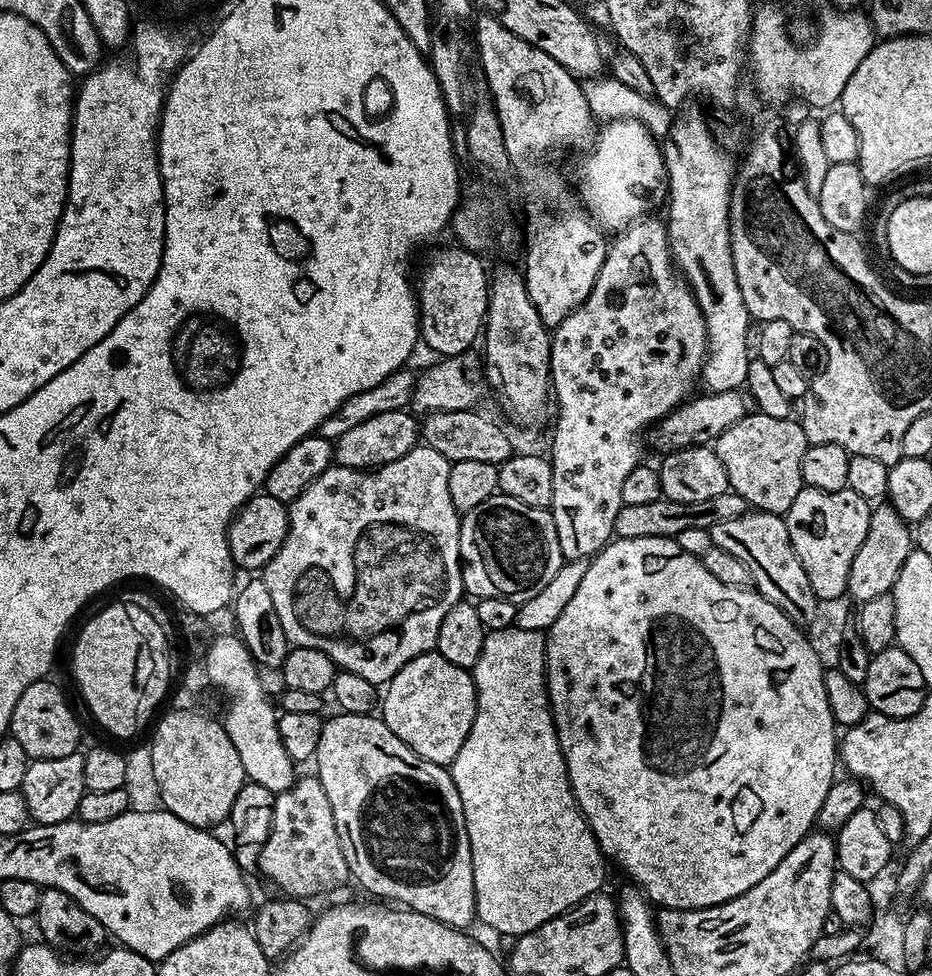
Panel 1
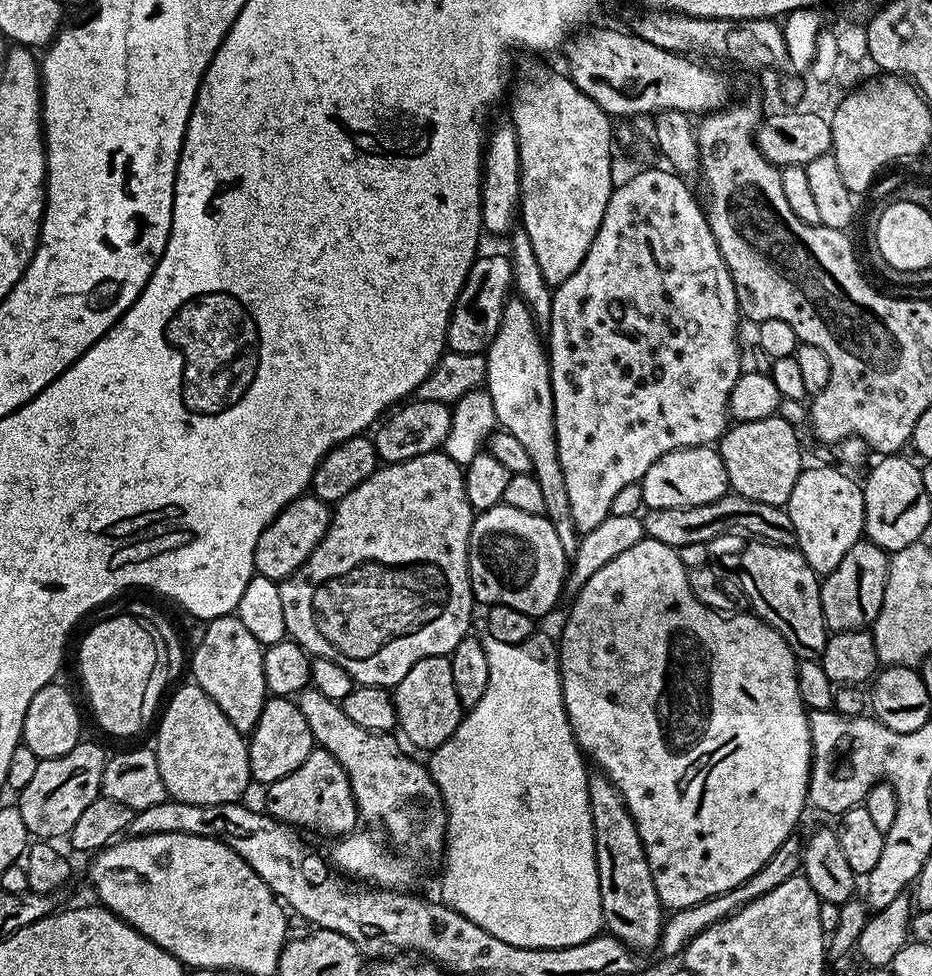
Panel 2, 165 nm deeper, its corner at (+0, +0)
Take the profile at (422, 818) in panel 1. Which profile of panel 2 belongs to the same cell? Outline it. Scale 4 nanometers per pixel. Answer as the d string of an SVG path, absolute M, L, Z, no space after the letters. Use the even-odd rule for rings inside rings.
M307 687L295 697L297 706L306 718L306 726L310 726L313 741L324 748L346 770L352 793L356 799L356 810L361 821L369 820L372 824L381 824L384 827L383 835L387 843L399 855L416 860L439 861L444 855L448 838L448 811L444 805L442 794L428 773L423 763L416 761L415 755L408 755L401 750L398 739L392 734L374 734L370 729L364 729L352 722L343 712L337 701L318 694L314 687Z

